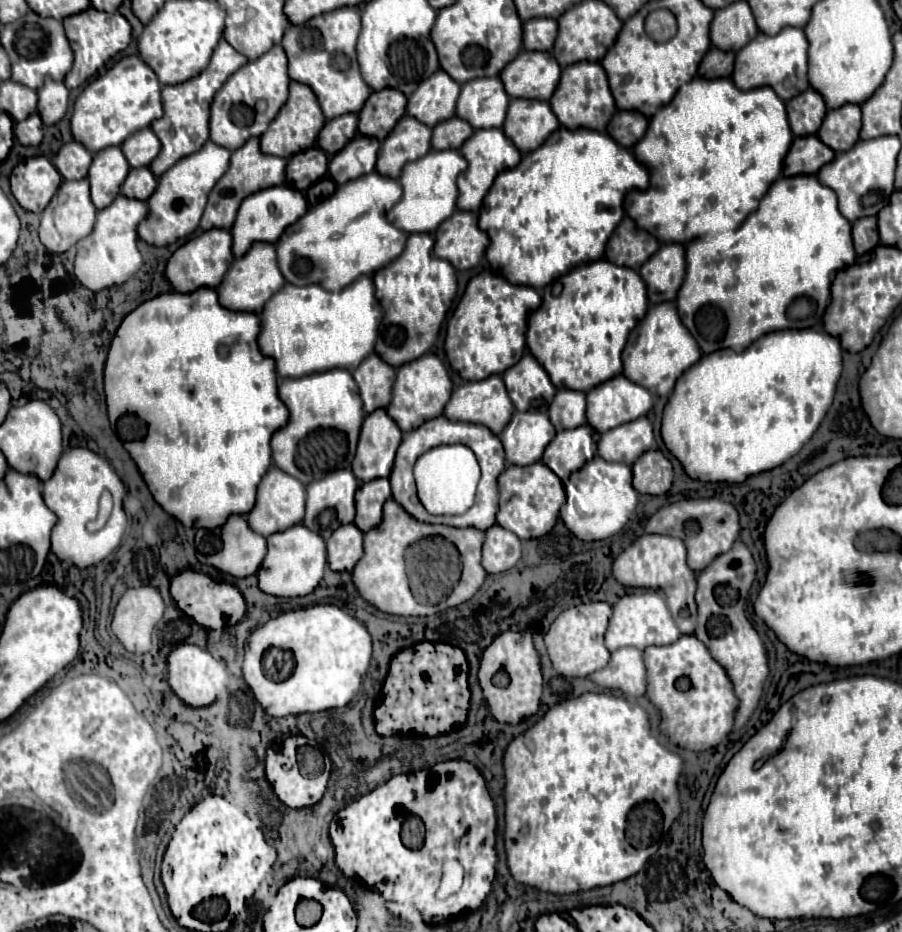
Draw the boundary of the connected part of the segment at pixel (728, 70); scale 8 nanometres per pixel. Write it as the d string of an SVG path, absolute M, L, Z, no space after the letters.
M710 49L698 69L698 75L704 79L720 79L720 77L730 77L734 67L734 53L732 51L720 51L720 49Z

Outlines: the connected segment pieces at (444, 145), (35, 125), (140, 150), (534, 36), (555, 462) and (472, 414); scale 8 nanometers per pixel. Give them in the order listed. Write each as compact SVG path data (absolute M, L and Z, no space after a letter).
M458 117L446 119L432 129L432 149L436 151L460 149L462 143L472 135L472 131L474 129L464 119L458 119Z
M34 113L24 121L18 121L14 125L14 137L22 145L38 145L42 141L42 121L40 115Z
M144 127L122 143L122 151L130 167L148 167L152 159L160 153L160 141L150 127Z
M528 19L522 23L524 49L528 51L550 51L556 39L554 19Z
M590 425L556 433L542 461L566 483L566 479L594 458L600 435Z
M490 375L490 379L470 381L458 387L450 401L446 403L444 415L454 421L482 423L490 427L496 435L506 427L514 405L506 393L500 375Z

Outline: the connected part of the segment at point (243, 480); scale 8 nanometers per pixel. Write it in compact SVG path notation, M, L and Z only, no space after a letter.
M200 287L200 289L192 291L192 293L186 293L186 295L182 295L182 293L164 293L164 295L158 295L158 297L150 299L150 301L142 303L138 309L134 309L130 315L124 317L122 325L118 327L118 331L116 331L116 335L112 339L112 345L110 345L110 351L108 351L108 361L106 361L106 371L104 371L104 389L106 389L108 415L110 415L110 419L118 419L124 413L136 413L138 417L142 417L148 423L146 439L124 444L124 448L128 451L135 464L138 465L138 469L140 469L152 497L156 499L156 503L186 527L214 529L214 527L220 527L222 523L226 523L226 521L220 521L220 519L228 519L230 515L246 515L246 513L252 511L254 497L256 497L256 487L258 487L262 475L266 473L266 469L272 463L270 447L272 433L278 431L280 427L284 427L286 421L288 421L288 409L278 399L274 359L268 357L268 361L266 361L266 357L260 353L258 341L256 341L258 333L260 333L258 315L224 309L218 303L218 295L216 295L214 289Z

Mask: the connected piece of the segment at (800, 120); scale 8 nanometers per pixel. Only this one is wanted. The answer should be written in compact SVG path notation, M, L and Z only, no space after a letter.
M806 89L802 95L786 101L786 111L794 135L814 135L826 115L826 105L818 91Z

